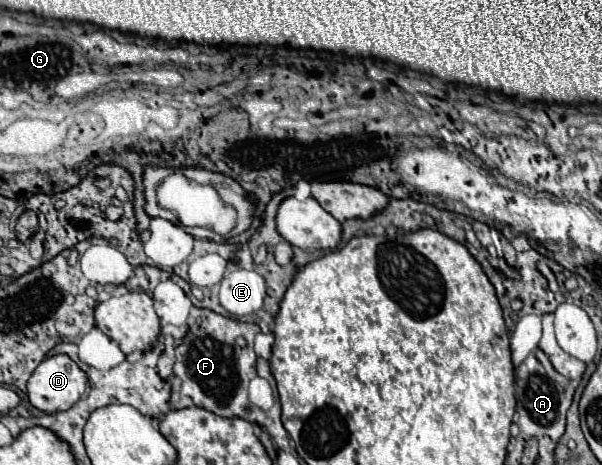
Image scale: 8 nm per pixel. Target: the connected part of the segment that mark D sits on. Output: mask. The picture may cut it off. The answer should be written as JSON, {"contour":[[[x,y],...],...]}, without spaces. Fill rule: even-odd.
{"contour":[[[46,358],[28,380],[30,404],[46,414],[72,408],[86,392],[86,374],[68,358]]]}

